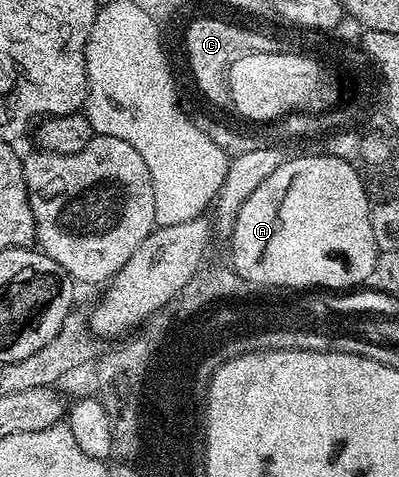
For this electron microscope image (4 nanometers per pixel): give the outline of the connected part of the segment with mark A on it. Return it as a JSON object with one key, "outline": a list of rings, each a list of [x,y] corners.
{"outline":[[[330,153],[301,154],[301,158],[289,157],[281,166],[274,168],[274,172],[254,188],[250,200],[242,204],[242,212],[236,214],[230,235],[230,265],[254,286],[308,286],[304,288],[323,288],[328,292],[344,292],[359,287],[367,283],[378,253],[374,231],[370,229],[372,206],[362,180],[358,180],[358,172],[354,172],[346,160],[335,158]]]}

